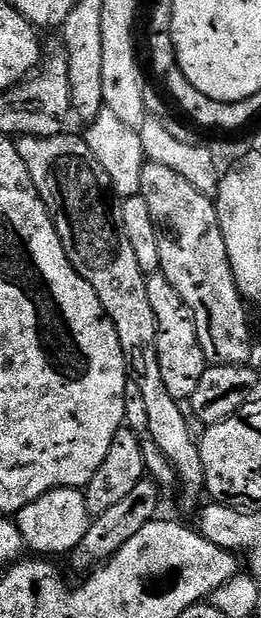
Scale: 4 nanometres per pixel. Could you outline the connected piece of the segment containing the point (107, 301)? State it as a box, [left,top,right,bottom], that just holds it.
[16,132,206,511]

